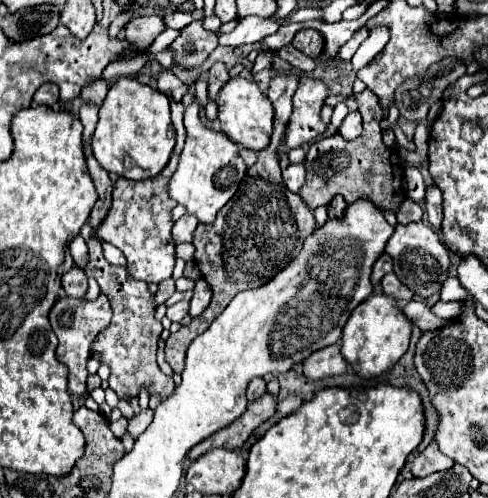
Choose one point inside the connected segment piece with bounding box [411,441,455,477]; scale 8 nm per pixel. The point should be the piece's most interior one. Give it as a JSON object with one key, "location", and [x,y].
{"location":[431,460]}

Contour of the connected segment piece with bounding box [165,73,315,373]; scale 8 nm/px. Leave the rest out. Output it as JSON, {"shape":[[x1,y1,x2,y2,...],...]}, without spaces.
{"shape":[[281,73,271,79,267,91,267,97,275,109,271,143,263,151,259,151,257,163,247,169,239,191,219,211,217,219,211,225,199,223,193,233,195,261,203,279,211,285,213,299,199,317,195,317,187,327,181,327,177,333,171,333,171,337,165,341,165,359,175,373,181,373,185,367,185,353,189,343,211,325,211,321,227,307,227,303,239,291,257,289,269,279,273,279,299,255,305,239,313,233,313,211,307,207,307,203,303,203,297,193,287,191,281,179,281,165,277,155,285,125,291,117,291,97,297,89,297,81,299,79,291,73]]}

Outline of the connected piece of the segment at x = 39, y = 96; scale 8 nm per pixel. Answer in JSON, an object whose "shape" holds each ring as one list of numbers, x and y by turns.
{"shape":[[45,83,43,87,39,87,39,91,35,93,35,97,33,97,33,101,37,103,37,105,47,105,47,107,53,107,57,101,59,101,59,89,51,83]]}

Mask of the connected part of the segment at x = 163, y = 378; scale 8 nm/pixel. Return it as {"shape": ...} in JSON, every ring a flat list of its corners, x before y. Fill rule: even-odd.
{"shape":[[89,239,87,245,89,263,85,267,85,275,97,279,101,291,109,297,113,307,111,325,107,327,107,331,99,333,99,339,93,347,93,355,101,355,101,363,111,365,109,387,119,395,119,399,137,397,139,389,143,387,147,387,151,395,159,393,165,399,173,393,175,383,157,365,157,343,163,327,159,321,155,321,155,301,147,289,147,283,133,279,125,267,109,265,97,239]]}

